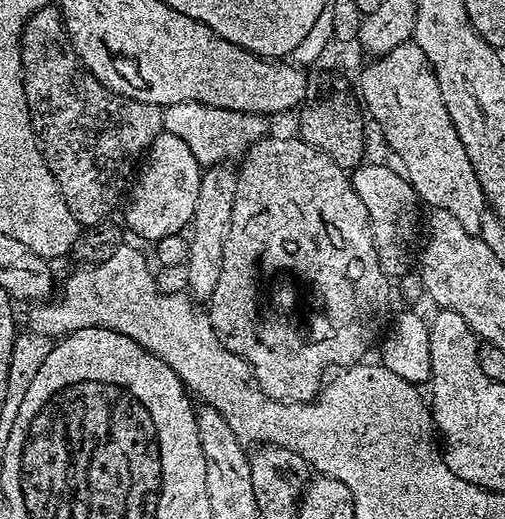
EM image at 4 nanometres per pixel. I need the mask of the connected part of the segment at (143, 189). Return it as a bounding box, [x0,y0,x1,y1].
[124,131,203,237]

